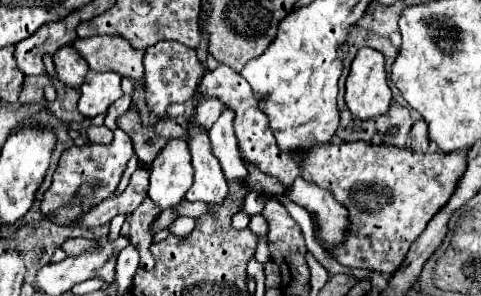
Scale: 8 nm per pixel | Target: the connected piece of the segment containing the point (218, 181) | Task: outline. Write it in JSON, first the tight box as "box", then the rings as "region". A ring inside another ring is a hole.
{"box":[186,124,228,204],"region":[[[190,124],[188,148],[192,154],[194,184],[186,192],[186,200],[188,202],[202,200],[208,204],[220,204],[220,200],[228,198],[228,182],[224,180],[218,160],[210,152],[208,134],[200,132],[196,126]]]}

